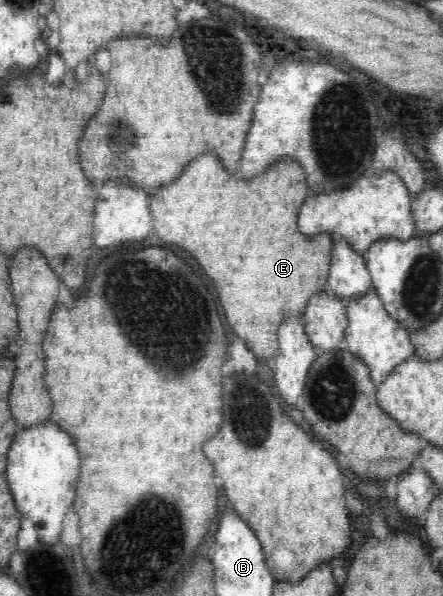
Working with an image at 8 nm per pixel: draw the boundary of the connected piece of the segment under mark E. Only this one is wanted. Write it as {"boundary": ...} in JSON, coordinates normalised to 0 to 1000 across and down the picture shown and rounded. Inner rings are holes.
{"boundary":[[[479,257],[442,263],[388,310],[336,327],[336,354],[343,354],[357,398],[370,408],[411,418],[420,428],[433,428],[433,435],[470,455],[510,542],[528,562],[551,569],[555,584],[582,606],[605,602],[614,609],[630,587],[625,555],[641,529],[659,522],[659,529],[682,532],[707,495],[738,485],[752,404],[740,393],[722,393],[709,404],[673,391],[675,381],[668,381],[677,341],[684,342],[698,327],[686,285],[659,267],[614,277],[569,304],[542,304],[510,290]]]}

